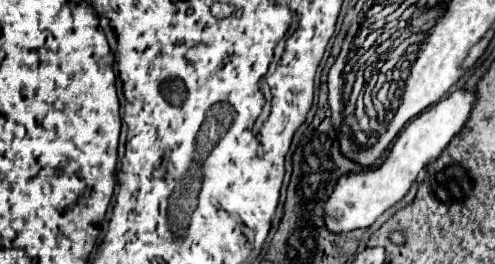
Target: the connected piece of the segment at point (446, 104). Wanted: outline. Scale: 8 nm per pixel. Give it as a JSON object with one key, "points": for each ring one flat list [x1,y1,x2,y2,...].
{"points":[[464,90,452,92,448,98,440,100,438,104,418,114,398,132,398,136,394,138,392,146,384,156,384,162,378,168,368,170,364,174,350,172,340,176,336,188,332,190,332,196,328,196,328,200,324,202,326,228,334,234,368,228,384,210,388,210,400,198,404,198,404,194,416,180,418,172,428,162,436,160,436,156,440,156,440,152,450,144,450,140,462,130,474,102,476,102,474,92,464,92]]}

